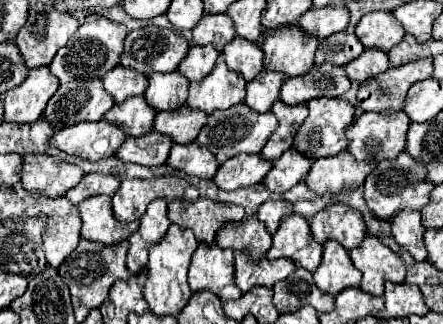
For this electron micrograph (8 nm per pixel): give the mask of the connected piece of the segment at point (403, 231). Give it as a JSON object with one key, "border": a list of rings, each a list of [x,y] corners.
{"border":[[[401,210],[391,220],[391,228],[393,228],[395,242],[399,246],[403,246],[415,260],[425,260],[427,258],[427,250],[425,250],[425,244],[423,244],[425,226],[421,224],[421,230],[419,230],[419,212]]]}

